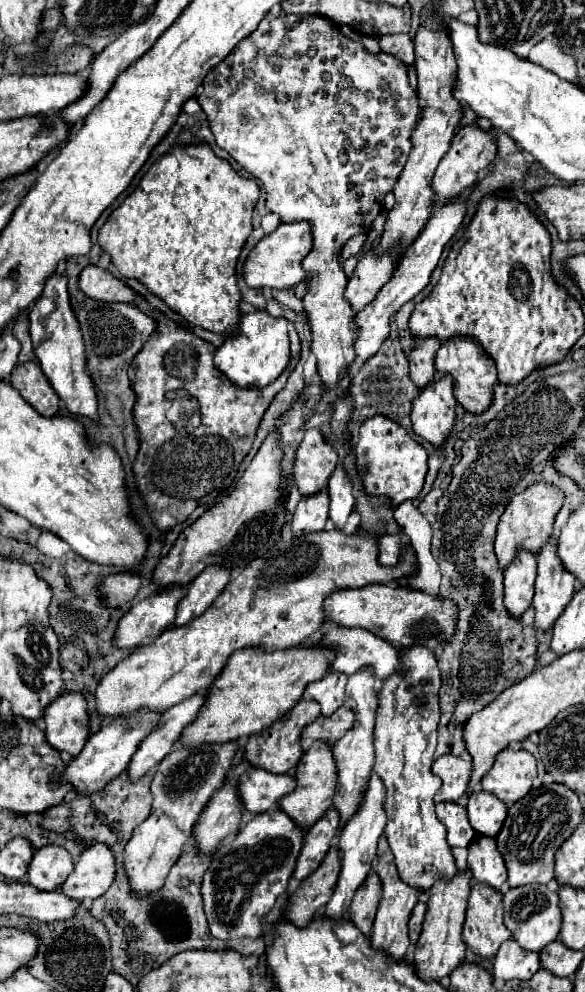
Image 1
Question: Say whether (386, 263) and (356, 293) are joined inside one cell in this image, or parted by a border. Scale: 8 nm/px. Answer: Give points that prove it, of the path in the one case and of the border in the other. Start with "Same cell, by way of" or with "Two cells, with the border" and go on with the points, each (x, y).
Same cell, by way of (372, 280)

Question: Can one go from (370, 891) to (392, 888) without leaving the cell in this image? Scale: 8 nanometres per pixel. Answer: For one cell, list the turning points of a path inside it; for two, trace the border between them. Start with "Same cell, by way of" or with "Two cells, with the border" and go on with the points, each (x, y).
Two cells, with the border (370, 937), (383, 891), (381, 879), (376, 875), (375, 871), (372, 871)

